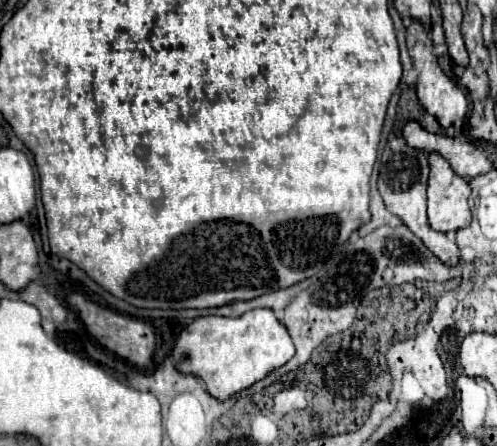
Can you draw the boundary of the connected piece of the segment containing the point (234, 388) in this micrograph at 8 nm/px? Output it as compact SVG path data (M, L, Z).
M253 309L243 317L199 317L187 325L171 351L175 369L183 375L195 375L205 381L209 395L225 401L265 379L273 369L285 365L295 355L287 329L277 321L271 309Z

